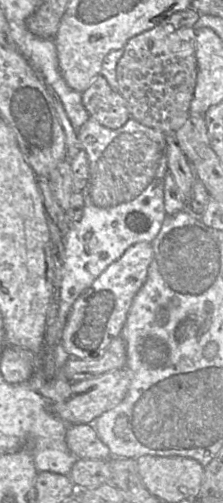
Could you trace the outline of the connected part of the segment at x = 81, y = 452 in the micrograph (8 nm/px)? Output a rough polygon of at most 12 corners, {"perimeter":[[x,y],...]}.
{"perimeter":[[91,424],[69,425],[66,443],[78,459],[109,460]]}

